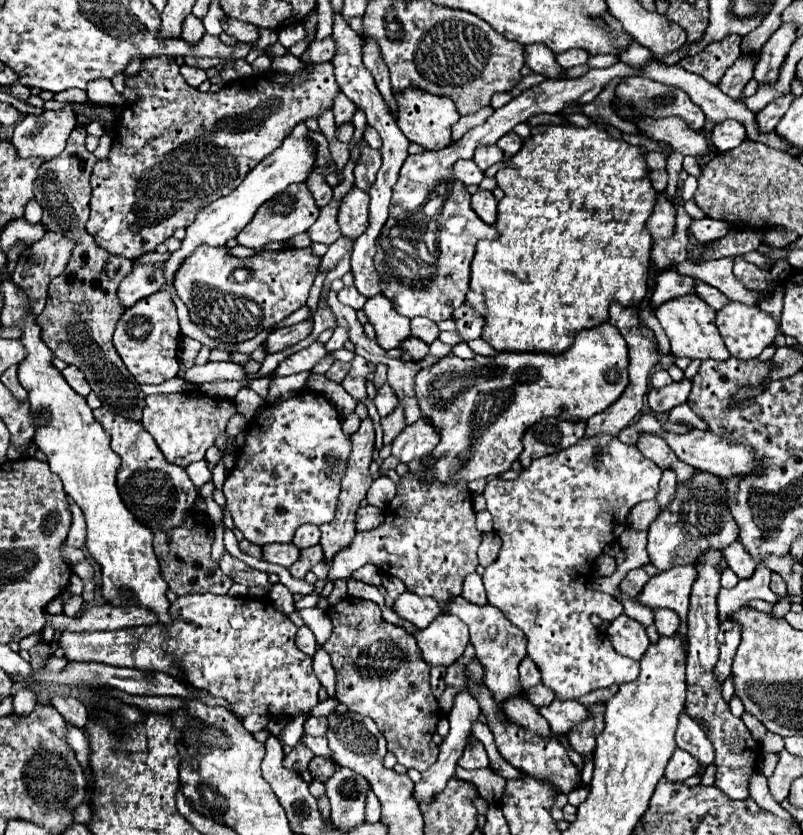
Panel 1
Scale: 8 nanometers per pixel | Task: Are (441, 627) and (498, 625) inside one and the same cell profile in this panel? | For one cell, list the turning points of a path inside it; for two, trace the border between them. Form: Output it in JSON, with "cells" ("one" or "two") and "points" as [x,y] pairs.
{"cells":"two","points":[[445,613],[455,614],[456,616],[458,616],[458,618],[460,618],[460,620],[462,620],[462,622],[465,622],[468,625],[469,641]]}

